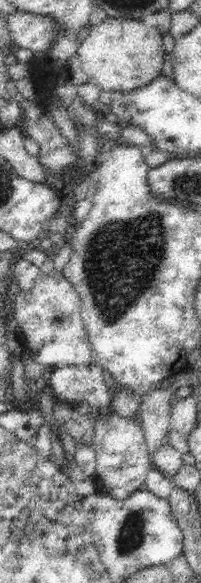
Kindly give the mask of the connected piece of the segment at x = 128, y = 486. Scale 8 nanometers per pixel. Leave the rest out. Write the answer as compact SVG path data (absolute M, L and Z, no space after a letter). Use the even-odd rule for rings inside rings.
M110 413L109 416L95 420L93 447L96 453L96 465L92 477L94 484L99 487L99 493L120 500L139 490L141 484L145 483L145 479L147 479L147 473L153 468L152 458L147 446L138 417L127 418ZM101 485L105 489L101 490Z

